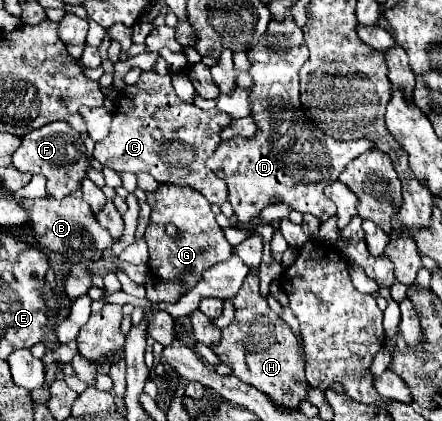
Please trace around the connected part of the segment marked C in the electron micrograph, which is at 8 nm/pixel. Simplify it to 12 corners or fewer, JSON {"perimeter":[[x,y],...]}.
{"perimeter":[[159,60],[119,94],[93,156],[115,172],[187,184],[211,204],[205,166],[233,118],[175,96]]}

